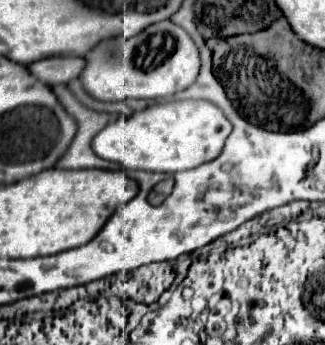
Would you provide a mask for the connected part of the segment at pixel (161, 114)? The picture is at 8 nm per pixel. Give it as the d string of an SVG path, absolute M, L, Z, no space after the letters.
M166 100L108 124L92 140L92 150L100 158L118 162L128 170L176 174L214 160L222 152L230 132L232 124L216 104L208 100Z

